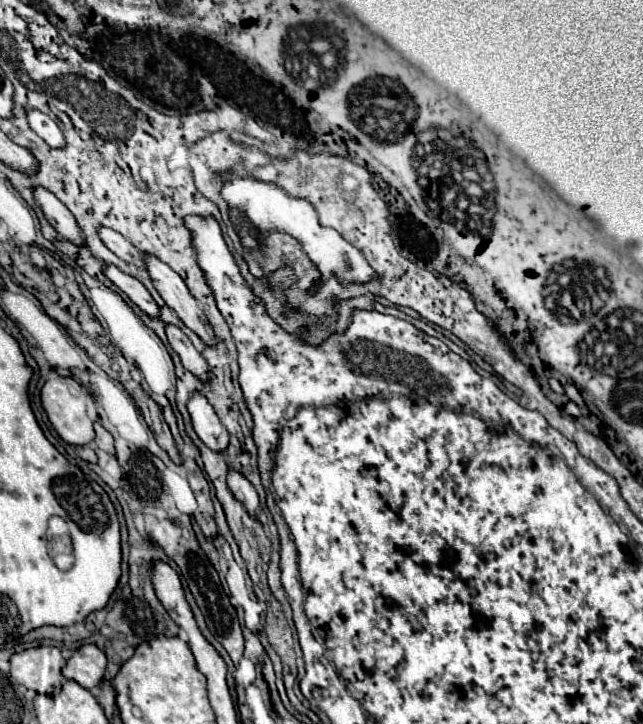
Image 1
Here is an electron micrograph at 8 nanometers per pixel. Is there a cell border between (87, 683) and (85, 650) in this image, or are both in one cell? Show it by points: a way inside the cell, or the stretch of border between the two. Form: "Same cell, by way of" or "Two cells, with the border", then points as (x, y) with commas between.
Same cell, by way of (92, 680)

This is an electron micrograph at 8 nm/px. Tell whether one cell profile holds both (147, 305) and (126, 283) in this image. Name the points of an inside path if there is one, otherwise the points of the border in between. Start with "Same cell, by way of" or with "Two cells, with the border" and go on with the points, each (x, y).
Same cell, by way of (145, 305)

